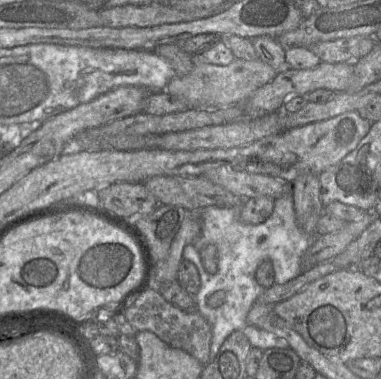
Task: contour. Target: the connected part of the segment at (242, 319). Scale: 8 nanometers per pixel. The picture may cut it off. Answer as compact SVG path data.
M291 183L290 191L275 199L273 211L264 222L256 225L242 222L241 209L242 206L208 206L198 211L201 243L217 245L218 267L215 273L210 274L204 269L192 244L185 246L182 252L183 260L193 263L199 274L200 287L194 299L196 309L212 330L210 361L215 358L224 340L237 330L244 333L252 347L262 351L289 348L285 339L255 326L260 318L273 313L274 305L256 303L265 289L255 281L255 271L263 260L269 260L274 270L274 283L283 285L289 282L303 272L302 256L313 240L313 236L305 233L296 221Z

